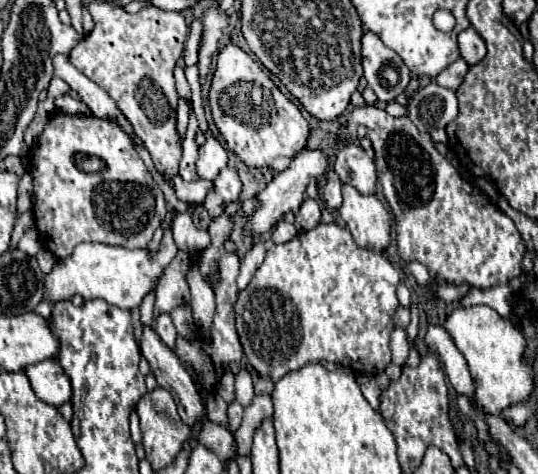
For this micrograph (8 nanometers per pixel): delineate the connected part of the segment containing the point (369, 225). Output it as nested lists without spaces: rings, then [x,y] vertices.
[[[342,185],[344,203],[340,217],[346,221],[354,241],[368,249],[386,249],[390,243],[390,215],[374,195],[362,195],[352,185]]]

